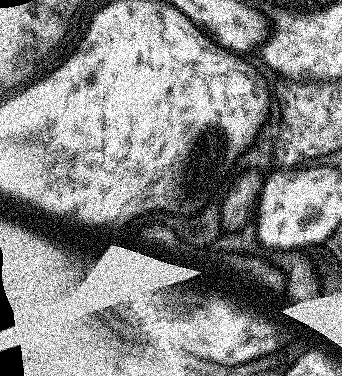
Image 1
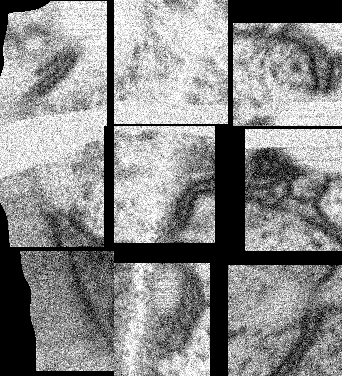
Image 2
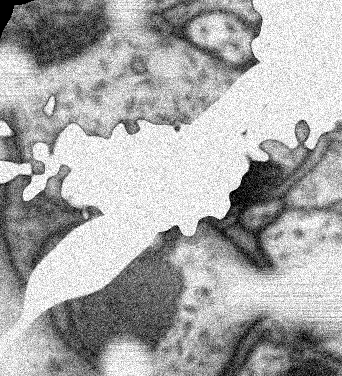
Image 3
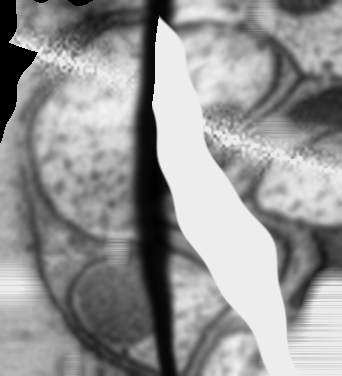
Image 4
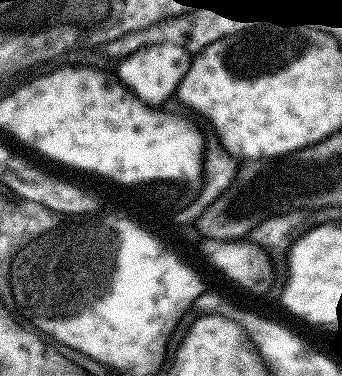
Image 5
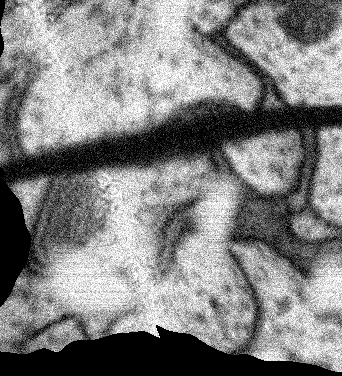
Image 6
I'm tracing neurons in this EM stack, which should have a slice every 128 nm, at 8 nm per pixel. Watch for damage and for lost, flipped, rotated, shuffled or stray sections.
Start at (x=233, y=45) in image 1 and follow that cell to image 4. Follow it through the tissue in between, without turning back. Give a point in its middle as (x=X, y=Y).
(x=225, y=0)

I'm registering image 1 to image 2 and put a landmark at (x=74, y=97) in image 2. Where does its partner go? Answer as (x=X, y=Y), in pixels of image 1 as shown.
(x=26, y=116)

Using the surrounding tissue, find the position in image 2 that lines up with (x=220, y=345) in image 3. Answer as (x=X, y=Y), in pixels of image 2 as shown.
(x=268, y=339)

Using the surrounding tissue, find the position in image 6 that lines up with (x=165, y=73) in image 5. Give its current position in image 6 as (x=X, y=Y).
(x=217, y=6)

